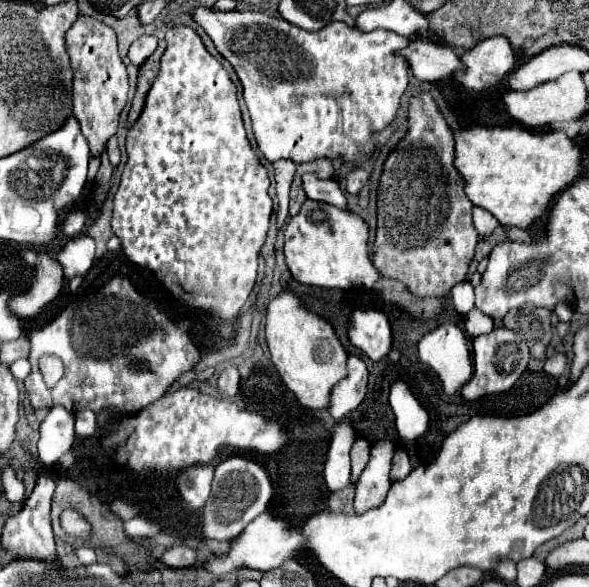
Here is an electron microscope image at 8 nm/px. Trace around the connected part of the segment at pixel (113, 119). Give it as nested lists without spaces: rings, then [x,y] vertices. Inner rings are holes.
[[[78,16],[66,34],[66,42],[74,68],[74,118],[90,144],[92,156],[102,156],[106,142],[118,132],[120,112],[128,100],[128,72],[124,62],[118,58],[114,30],[100,20]]]

